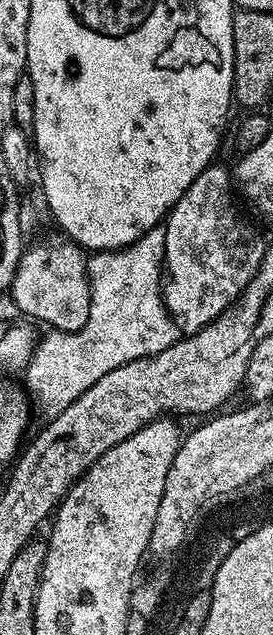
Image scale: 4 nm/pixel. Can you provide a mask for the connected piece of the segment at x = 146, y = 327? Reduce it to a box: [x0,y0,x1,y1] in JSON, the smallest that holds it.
[24,226,180,418]

